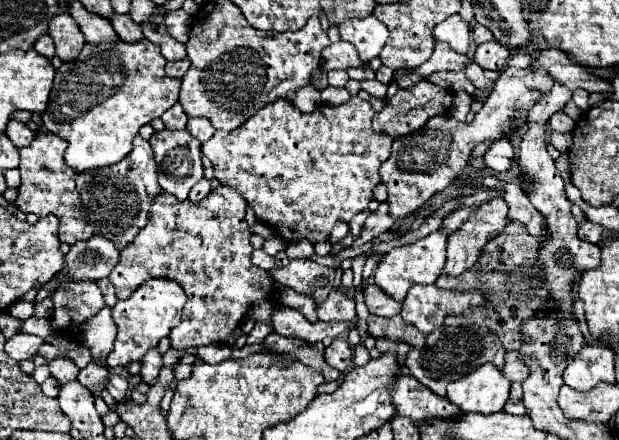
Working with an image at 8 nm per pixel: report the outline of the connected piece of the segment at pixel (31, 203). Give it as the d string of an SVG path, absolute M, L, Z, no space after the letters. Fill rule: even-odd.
M38 131L34 141L20 149L18 171L22 175L22 183L16 197L18 209L38 217L56 215L60 221L58 235L62 243L74 245L76 241L88 241L94 235L100 235L112 241L118 251L122 251L146 225L150 205L162 191L156 181L156 163L150 143L142 137L136 137L132 145L132 153L128 153L124 161L104 169L90 169L80 173L68 167L64 161L64 139L56 133Z

